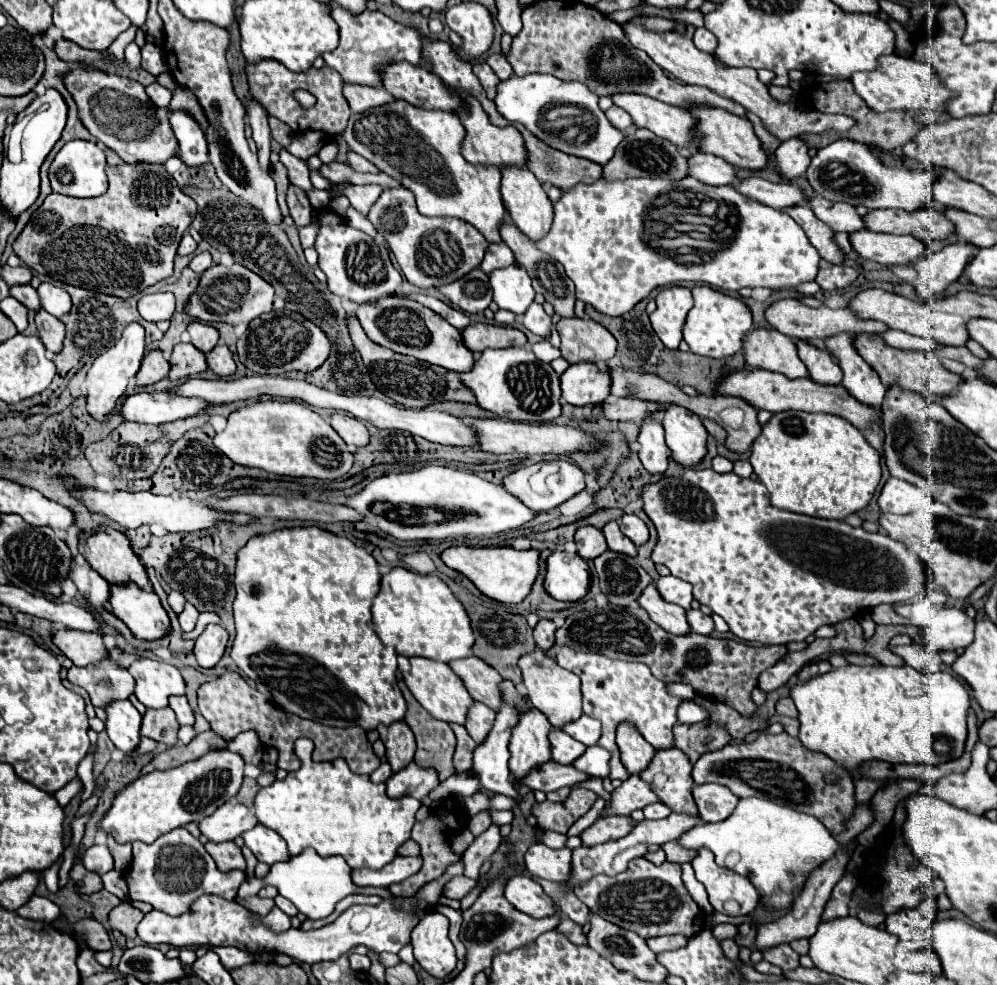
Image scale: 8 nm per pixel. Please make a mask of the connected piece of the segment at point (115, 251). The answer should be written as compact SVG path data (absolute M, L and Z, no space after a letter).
M124 163L118 167L108 167L106 175L110 189L106 195L96 199L72 199L60 193L50 193L32 213L28 225L14 241L14 253L40 275L48 275L60 283L82 287L94 293L128 299L172 275L176 249L196 217L196 203L182 193L176 179L166 171L164 165Z

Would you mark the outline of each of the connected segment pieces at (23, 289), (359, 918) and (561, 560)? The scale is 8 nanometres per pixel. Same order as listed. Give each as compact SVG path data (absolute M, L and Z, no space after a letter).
M14 285L14 287L10 287L10 295L14 299L18 299L20 303L24 303L32 311L40 311L40 307L42 307L36 289L30 285Z
M204 895L198 897L192 907L178 915L170 917L162 911L150 911L138 925L138 937L148 945L158 943L170 943L174 947L190 947L190 945L230 945L238 947L246 953L284 953L292 959L298 959L302 963L318 963L318 961L336 961L336 957L350 953L356 945L366 945L372 951L388 951L398 953L402 947L410 943L410 933L418 925L422 917L418 913L410 913L394 905L392 901L382 901L378 905L352 905L346 909L334 923L314 929L314 931L302 931L302 929L288 929L284 933L274 933L268 925L260 923L252 917L252 913L242 907L236 901L220 899L216 895Z
M552 553L546 559L544 589L558 601L580 601L590 589L588 563L578 553Z

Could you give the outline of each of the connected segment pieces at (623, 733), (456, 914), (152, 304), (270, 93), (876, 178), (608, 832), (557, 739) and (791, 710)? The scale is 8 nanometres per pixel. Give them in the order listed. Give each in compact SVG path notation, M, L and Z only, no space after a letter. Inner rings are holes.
M622 723L618 727L618 735L616 735L616 743L620 749L620 757L624 767L628 769L630 775L640 773L642 769L646 769L646 765L652 761L654 755L654 747L642 737L642 733L632 727L630 723Z
M438 905L436 907L442 915L446 915L448 917L448 921L450 921L450 939L456 943L456 941L460 941L458 939L458 931L460 931L460 921L462 921L462 915L460 915L460 911L454 911L454 909L450 909L450 907L442 907L442 905Z
M172 293L144 295L138 301L138 311L146 321L152 321L152 323L170 321L170 317L174 313L174 297L172 297Z
M260 61L256 65L246 65L246 75L248 75L248 85L250 85L252 97L256 97L256 101L260 101L272 117L286 123L294 133L296 131L300 131L300 133L322 131L330 141L338 143L336 161L344 163L344 165L348 163L350 147L342 139L342 131L346 129L346 123L348 123L352 111L348 109L348 103L344 101L344 95L342 95L342 77L332 67L328 67L328 65L324 65L322 69L310 67L304 73L294 73L294 71L286 69L284 65L280 65L278 61ZM296 89L304 89L304 91L312 93L316 97L316 105L304 109L294 99Z
M836 139L816 153L808 167L806 179L818 195L830 201L844 201L854 207L864 205L868 209L918 211L932 203L932 183L938 179L938 175L940 173L936 169L926 167L912 169L900 163L894 167L886 167L870 145L850 139Z
M606 815L596 819L594 825L590 825L586 831L582 831L582 847L594 847L606 841L616 841L624 835L628 835L636 827L636 821L622 815Z
M552 729L548 739L552 749L552 761L560 765L572 765L586 751L586 747L580 741L572 739L568 733L562 733L558 729Z
M790 697L780 699L780 701L776 703L776 711L778 711L780 715L786 715L786 717L798 717L796 707L794 707L794 701L792 701Z

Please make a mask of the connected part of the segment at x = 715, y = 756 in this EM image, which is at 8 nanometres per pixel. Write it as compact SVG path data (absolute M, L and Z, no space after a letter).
M760 733L750 743L730 743L720 751L704 753L694 765L694 783L718 783L728 787L736 797L760 797L776 801L778 805L788 805L800 813L816 817L824 827L830 829L832 835L836 835L844 831L848 817L852 817L856 799L852 779L842 773L836 785L828 785L824 781L828 771L842 769L826 755L806 751L798 737L790 737L788 733Z

